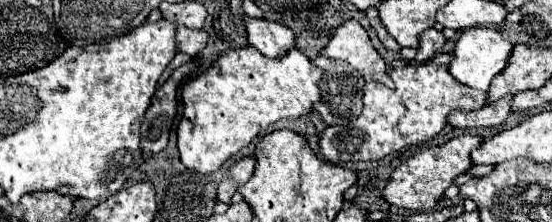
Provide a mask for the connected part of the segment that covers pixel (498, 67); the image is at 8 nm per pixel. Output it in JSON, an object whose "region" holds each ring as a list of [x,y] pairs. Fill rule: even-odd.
{"region":[[[474,27],[468,31],[462,31],[458,41],[456,41],[456,49],[454,49],[454,59],[450,63],[450,73],[454,75],[454,79],[458,79],[460,83],[478,89],[478,91],[488,91],[490,89],[490,81],[500,75],[512,55],[514,45],[510,41],[506,41],[502,37],[500,31],[496,29],[488,29],[488,27]]]}

